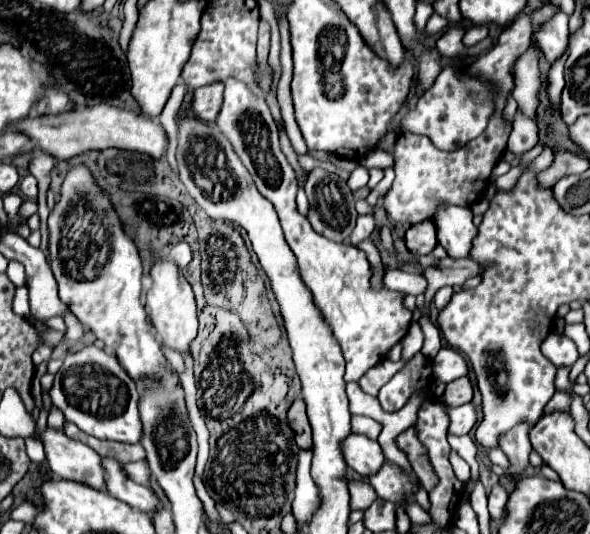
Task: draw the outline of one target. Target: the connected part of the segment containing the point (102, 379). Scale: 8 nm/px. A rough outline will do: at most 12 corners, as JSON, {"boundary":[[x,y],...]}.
{"boundary":[[96,346],[66,354],[52,402],[90,436],[142,438],[136,382]]}

